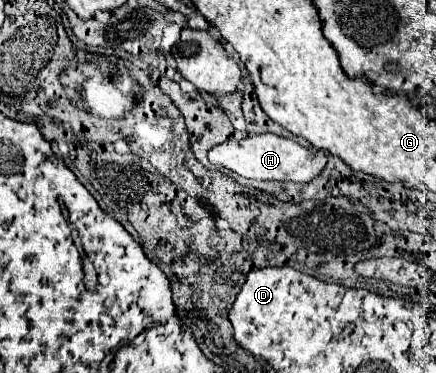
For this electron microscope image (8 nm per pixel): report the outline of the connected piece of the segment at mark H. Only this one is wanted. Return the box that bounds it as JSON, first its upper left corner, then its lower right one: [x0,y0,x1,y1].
[209,133,327,183]

